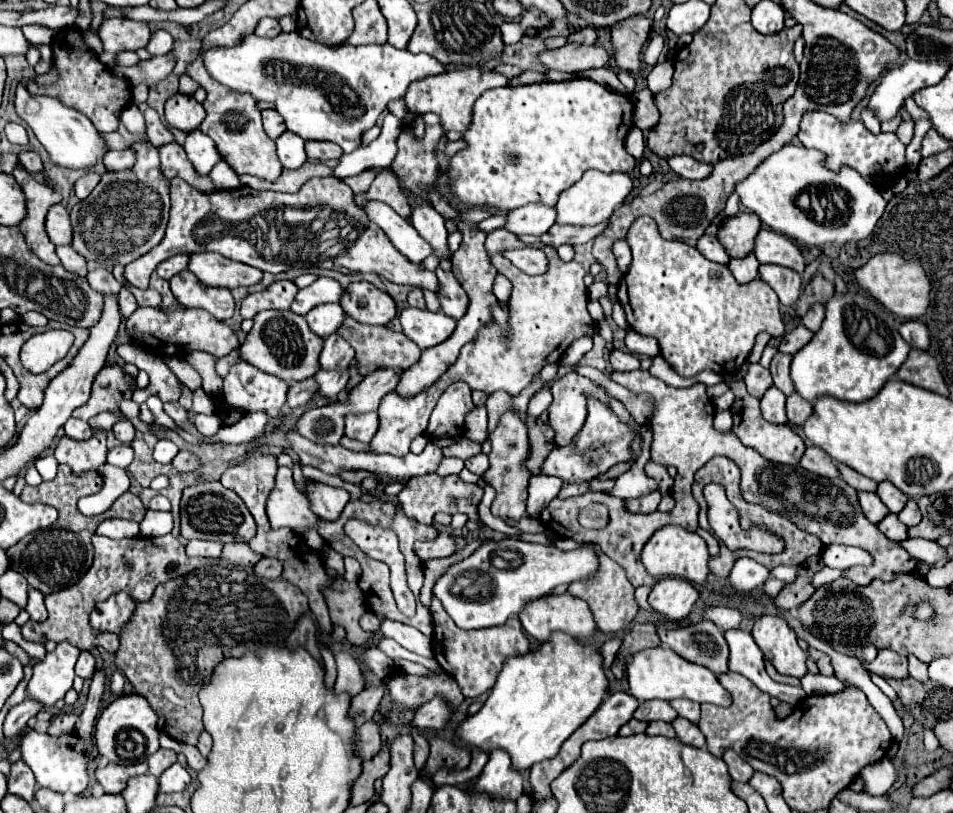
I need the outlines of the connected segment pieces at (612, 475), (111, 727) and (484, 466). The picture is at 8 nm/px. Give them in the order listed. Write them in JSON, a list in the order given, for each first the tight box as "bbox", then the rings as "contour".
[{"bbox":[547,371,643,481],"contour":[[[569,371],[569,373],[565,373],[561,379],[553,381],[551,393],[553,393],[553,403],[551,403],[549,409],[547,409],[547,423],[549,423],[551,429],[555,431],[555,445],[571,445],[571,443],[573,443],[573,437],[579,433],[579,429],[583,427],[583,423],[585,423],[585,419],[587,419],[587,399],[589,399],[589,397],[595,397],[595,399],[603,401],[623,423],[627,423],[627,425],[633,429],[633,435],[635,435],[635,439],[633,439],[633,443],[631,443],[631,461],[613,465],[607,473],[601,473],[601,475],[597,477],[597,481],[617,479],[619,475],[623,475],[625,471],[631,469],[631,465],[635,463],[635,459],[641,455],[641,441],[643,441],[643,439],[641,439],[641,425],[635,423],[635,419],[631,417],[631,413],[625,409],[625,405],[623,405],[619,399],[611,397],[609,393],[605,393],[603,387],[595,385],[591,379],[579,375],[577,371]]]},{"bbox":[95,691,159,763],"contour":[[[133,691],[133,693],[127,693],[127,695],[121,695],[119,699],[115,699],[103,713],[101,717],[97,719],[97,725],[95,725],[95,745],[99,749],[101,755],[105,755],[111,763],[129,763],[127,759],[121,759],[117,755],[117,747],[115,747],[115,739],[117,739],[117,733],[121,729],[139,729],[145,739],[147,739],[147,747],[145,747],[145,753],[141,759],[147,759],[151,753],[155,753],[159,749],[159,729],[157,729],[157,713],[151,709],[149,701]]]},{"bbox":[465,453,489,475],"contour":[[[479,453],[471,459],[465,461],[465,467],[471,471],[471,473],[477,473],[477,475],[483,475],[487,469],[489,469],[489,457],[485,453]]]}]

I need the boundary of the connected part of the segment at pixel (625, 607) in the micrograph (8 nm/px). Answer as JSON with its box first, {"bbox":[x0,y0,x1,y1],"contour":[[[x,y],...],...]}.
{"bbox":[567,553,639,635],"contour":[[[601,553],[599,571],[591,579],[571,583],[569,589],[567,589],[567,593],[571,593],[571,595],[575,595],[575,597],[589,603],[589,607],[591,607],[591,611],[595,615],[597,627],[607,635],[623,631],[635,619],[639,607],[635,603],[633,591],[635,591],[635,587],[631,585],[631,581],[627,581],[627,573],[623,573],[623,567],[615,565],[615,561],[611,561],[605,553]]]}

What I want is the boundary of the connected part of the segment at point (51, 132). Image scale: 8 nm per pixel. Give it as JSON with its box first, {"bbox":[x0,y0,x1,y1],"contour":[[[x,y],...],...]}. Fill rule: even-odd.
{"bbox":[15,85,109,169],"contour":[[[19,85],[15,95],[15,111],[19,117],[23,117],[29,123],[35,137],[41,141],[41,145],[49,153],[51,161],[59,167],[89,169],[89,167],[95,167],[97,161],[103,161],[103,157],[109,151],[103,135],[93,127],[89,117],[85,117],[83,113],[71,107],[65,107],[61,101],[53,97],[31,95],[23,85]]]}

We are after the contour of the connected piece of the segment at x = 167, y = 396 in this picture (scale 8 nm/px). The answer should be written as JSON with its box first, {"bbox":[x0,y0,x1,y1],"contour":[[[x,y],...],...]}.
{"bbox":[117,343,177,403],"contour":[[[123,343],[117,347],[117,353],[121,359],[125,359],[127,363],[135,363],[135,365],[141,365],[143,371],[147,371],[149,375],[149,385],[145,389],[137,389],[133,391],[133,401],[135,403],[145,403],[149,395],[157,395],[163,403],[169,403],[169,401],[177,401],[177,377],[169,371],[169,367],[163,363],[161,357],[157,355],[151,355],[143,349],[137,349],[133,347],[131,343]]]}

